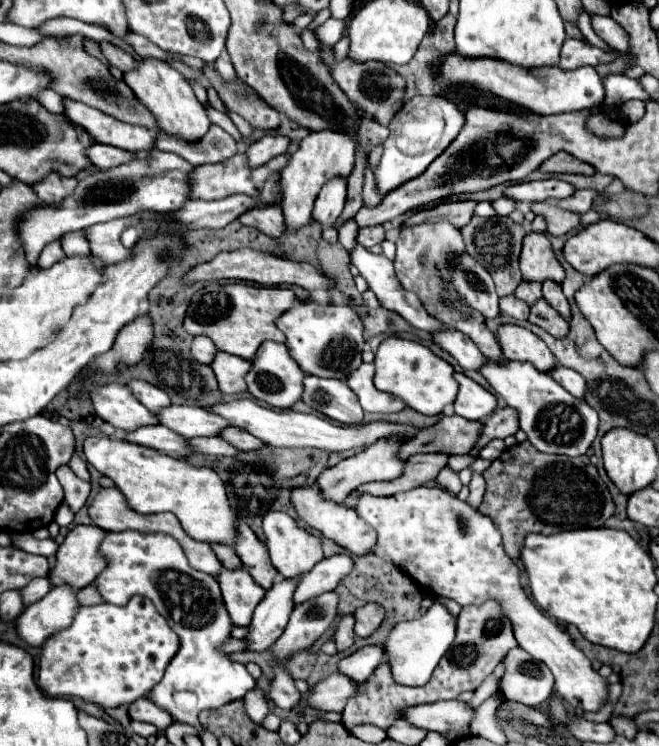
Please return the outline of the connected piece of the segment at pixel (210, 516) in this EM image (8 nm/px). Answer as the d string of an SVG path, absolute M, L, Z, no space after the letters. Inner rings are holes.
M89 436L83 444L83 452L103 476L115 482L131 510L139 514L173 512L191 538L233 546L237 514L229 506L221 478L211 468L195 468L181 458L171 458L159 450L115 436Z

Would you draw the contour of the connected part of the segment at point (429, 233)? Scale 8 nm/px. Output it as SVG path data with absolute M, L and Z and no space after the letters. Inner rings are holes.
M425 222L417 226L403 226L397 238L395 274L405 290L415 290L415 294L419 296L427 312L431 312L435 318L445 322L449 328L455 328L467 334L479 346L479 350L483 350L483 354L487 354L487 358L491 358L493 362L507 362L495 334L487 330L483 314L467 306L463 298L459 298L459 294L451 288L451 284L445 282L439 274L441 272L439 266L445 268L445 262L455 262L455 256L459 254L459 250L461 254L465 252L463 236L459 228L455 228L449 222ZM423 258L425 258L425 264L423 264Z

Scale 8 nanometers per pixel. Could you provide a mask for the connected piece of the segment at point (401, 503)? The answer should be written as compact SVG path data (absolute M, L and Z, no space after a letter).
M419 486L397 496L375 498L363 494L357 514L377 530L377 556L405 570L427 592L451 598L461 606L481 606L493 598L511 620L519 646L545 662L555 676L557 694L577 710L597 712L609 700L609 682L593 670L591 660L575 648L567 632L545 616L521 590L519 568L505 554L501 534L491 518L461 502L455 494L435 486Z

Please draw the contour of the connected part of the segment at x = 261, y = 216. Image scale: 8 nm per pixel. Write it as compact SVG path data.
M279 206L249 210L239 216L239 222L243 222L245 226L253 226L271 238L285 236L285 220L283 220L283 210Z

